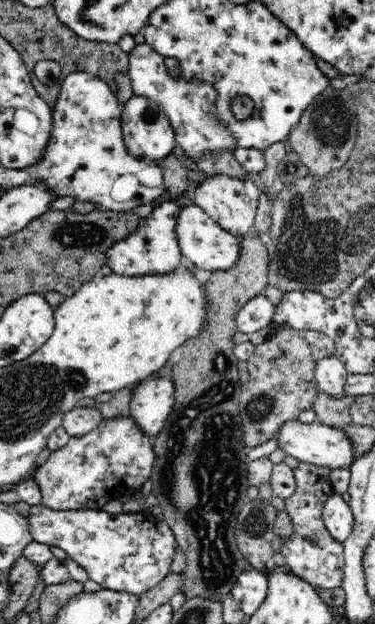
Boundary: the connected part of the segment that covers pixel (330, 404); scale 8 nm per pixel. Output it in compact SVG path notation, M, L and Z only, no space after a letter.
M320 392L314 404L316 420L324 425L337 428L340 428L341 425L353 423L349 414L353 400L355 398L350 395L337 399Z

